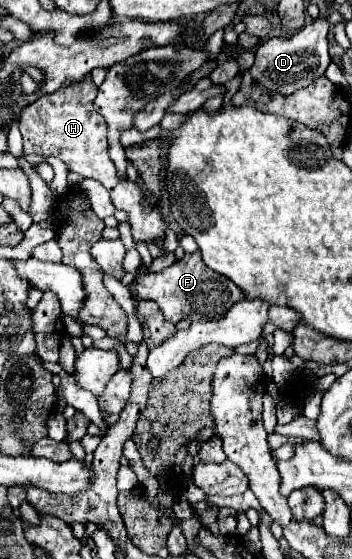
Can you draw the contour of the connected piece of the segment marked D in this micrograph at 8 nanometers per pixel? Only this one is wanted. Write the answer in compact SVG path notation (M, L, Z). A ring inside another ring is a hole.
M316 17L314 21L310 21L306 27L302 27L300 31L296 31L290 37L272 37L268 41L264 41L258 49L256 49L256 61L252 65L250 71L244 73L242 79L242 87L260 83L264 85L268 91L276 91L282 95L292 95L294 91L310 85L314 79L322 77L328 63L330 63L330 55L328 55L328 21L326 17Z

